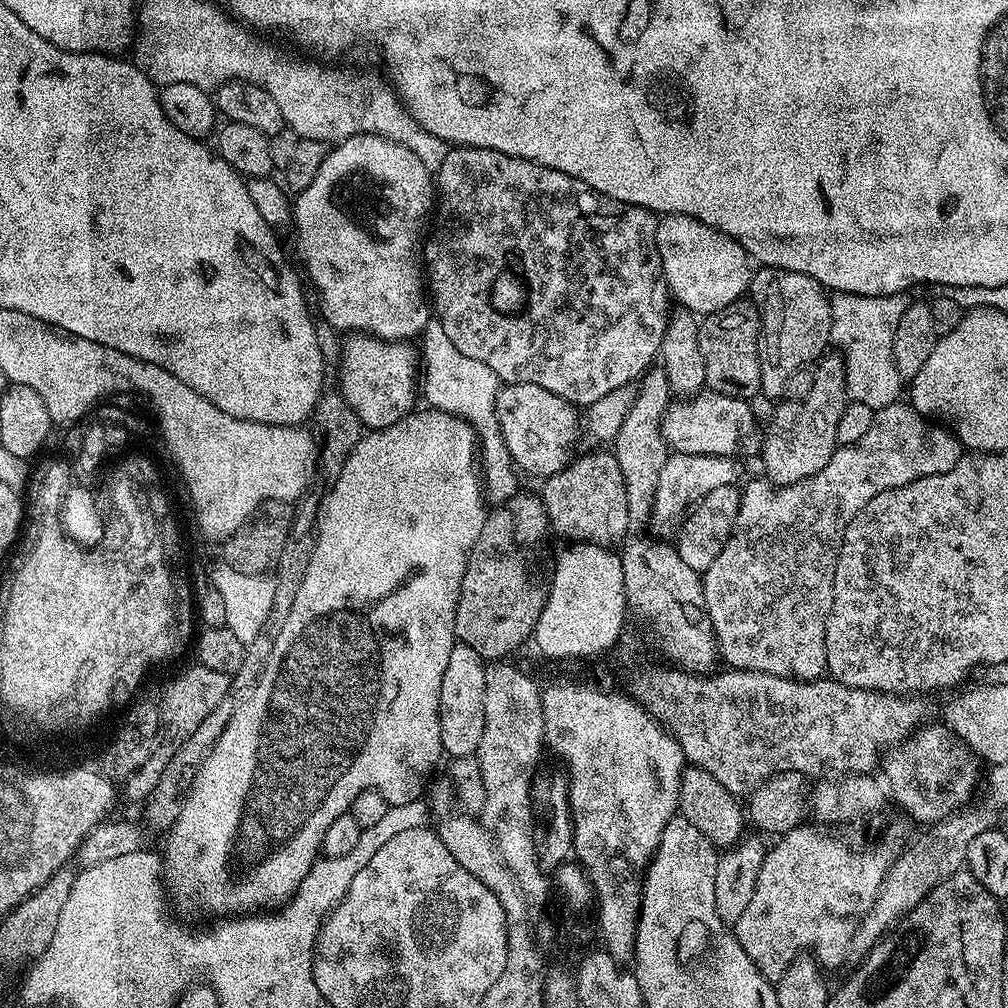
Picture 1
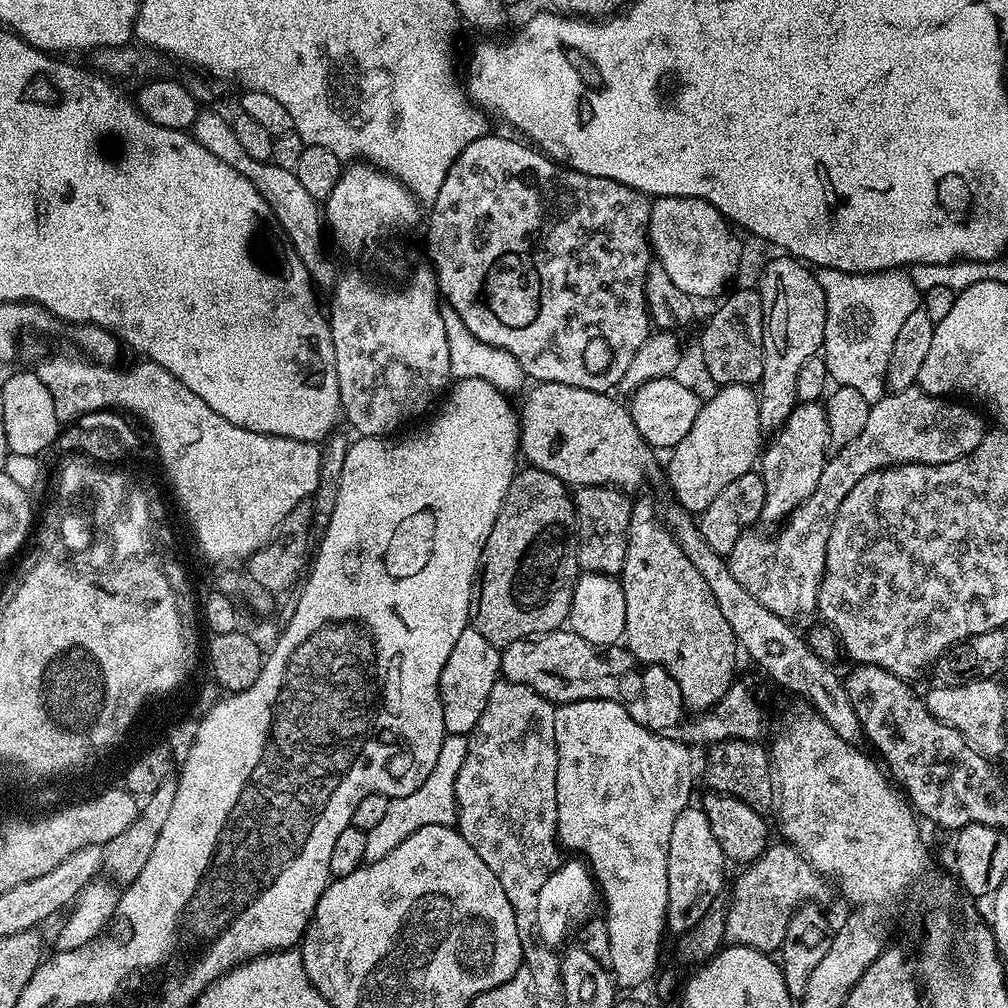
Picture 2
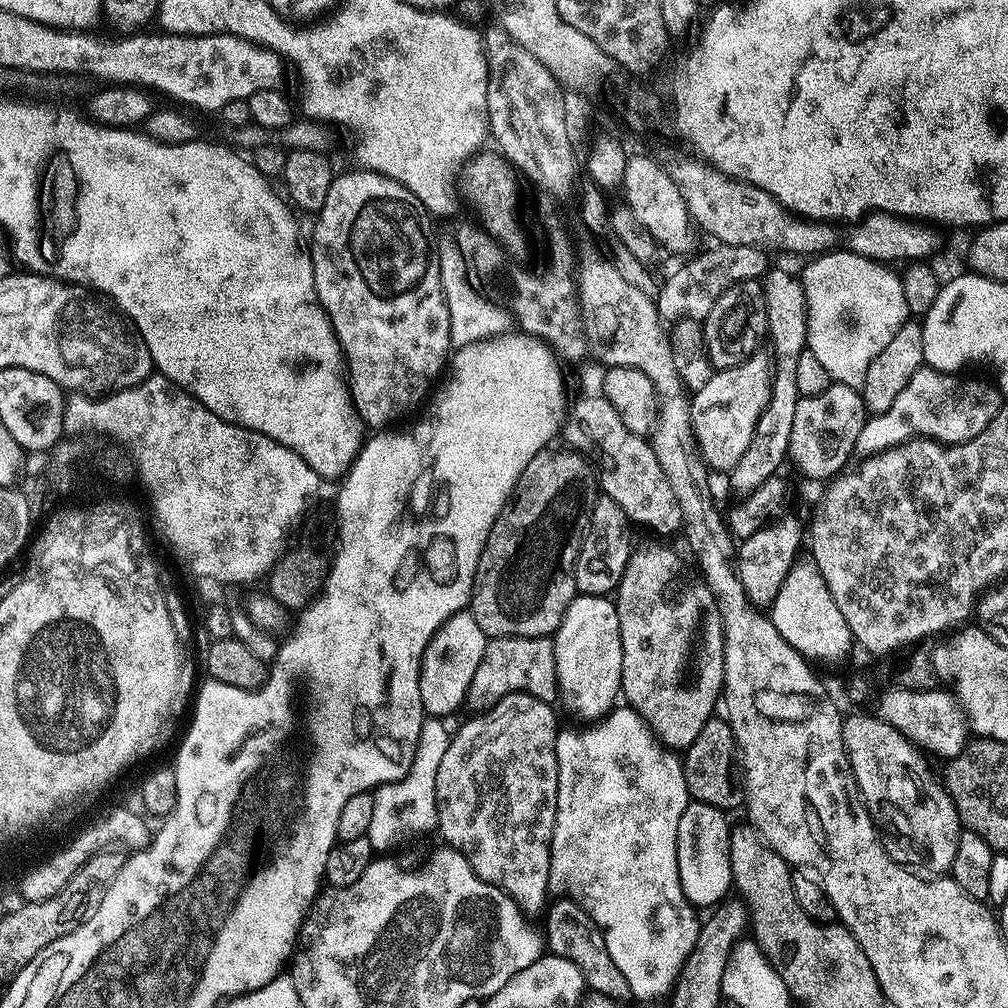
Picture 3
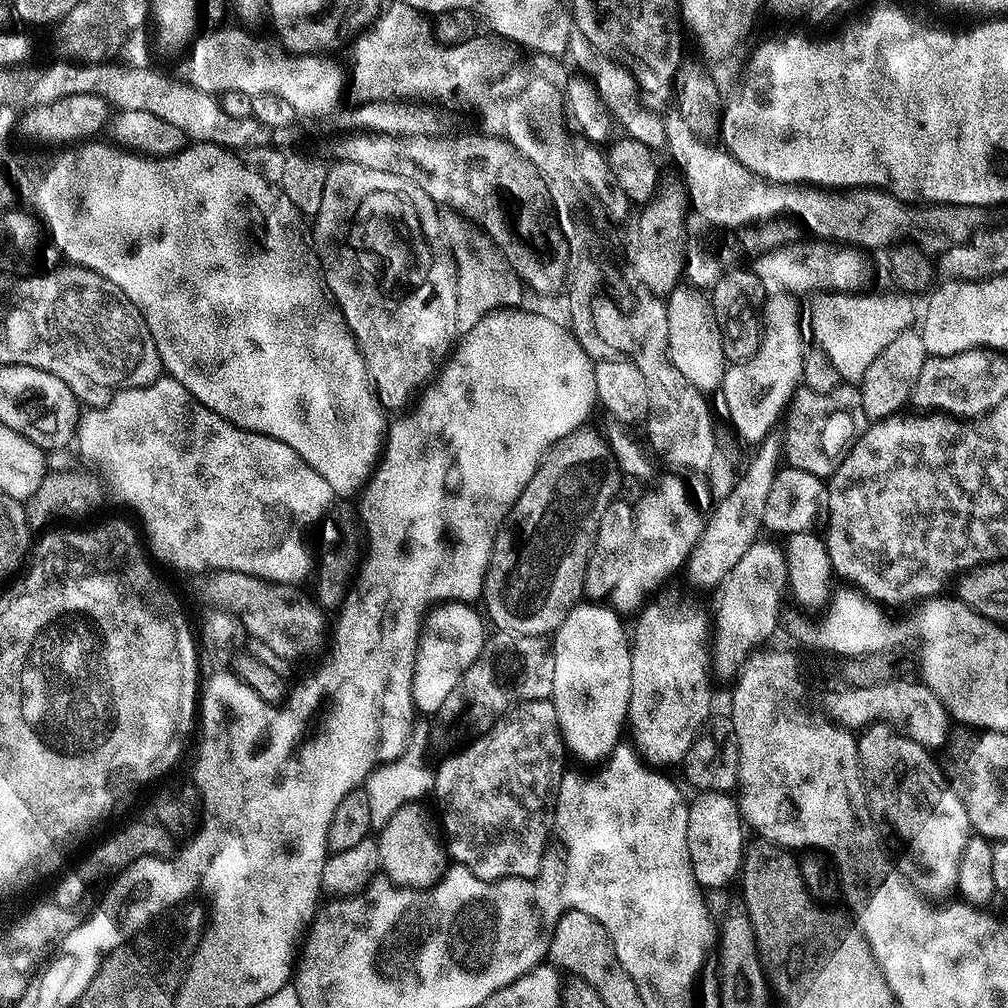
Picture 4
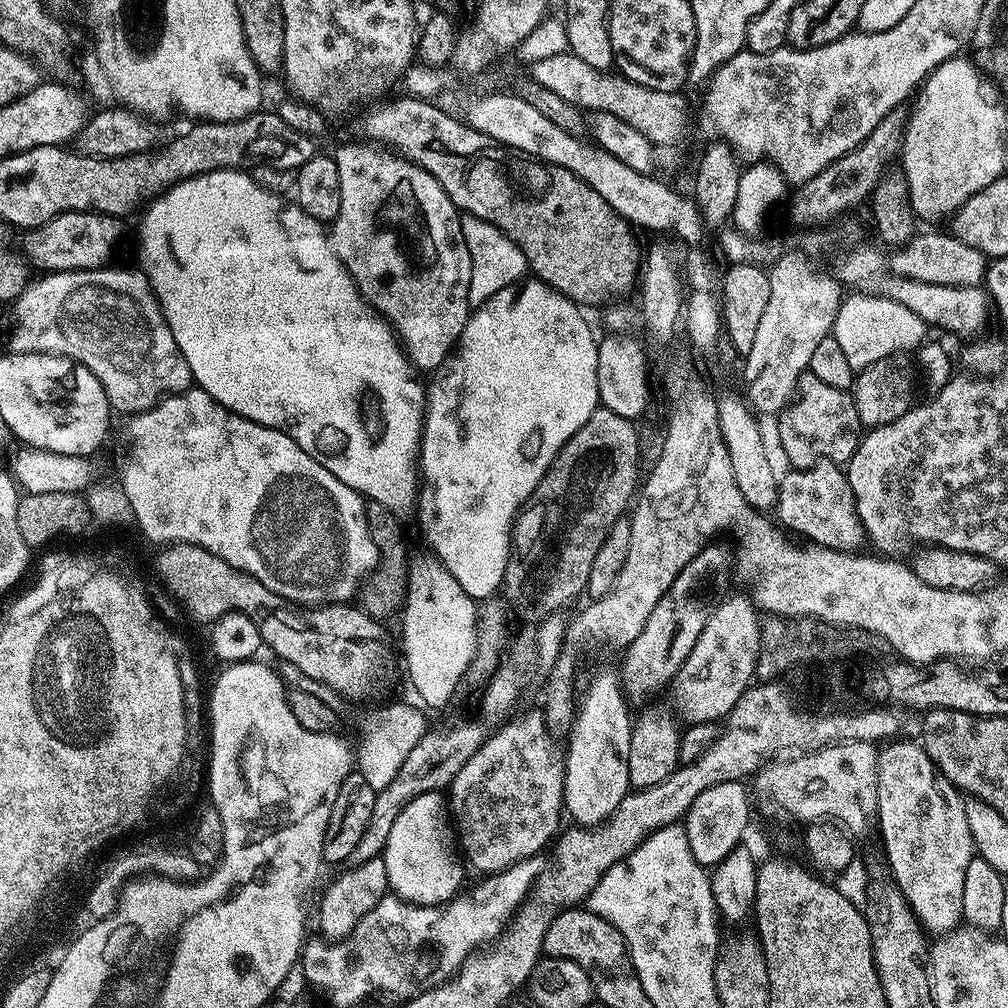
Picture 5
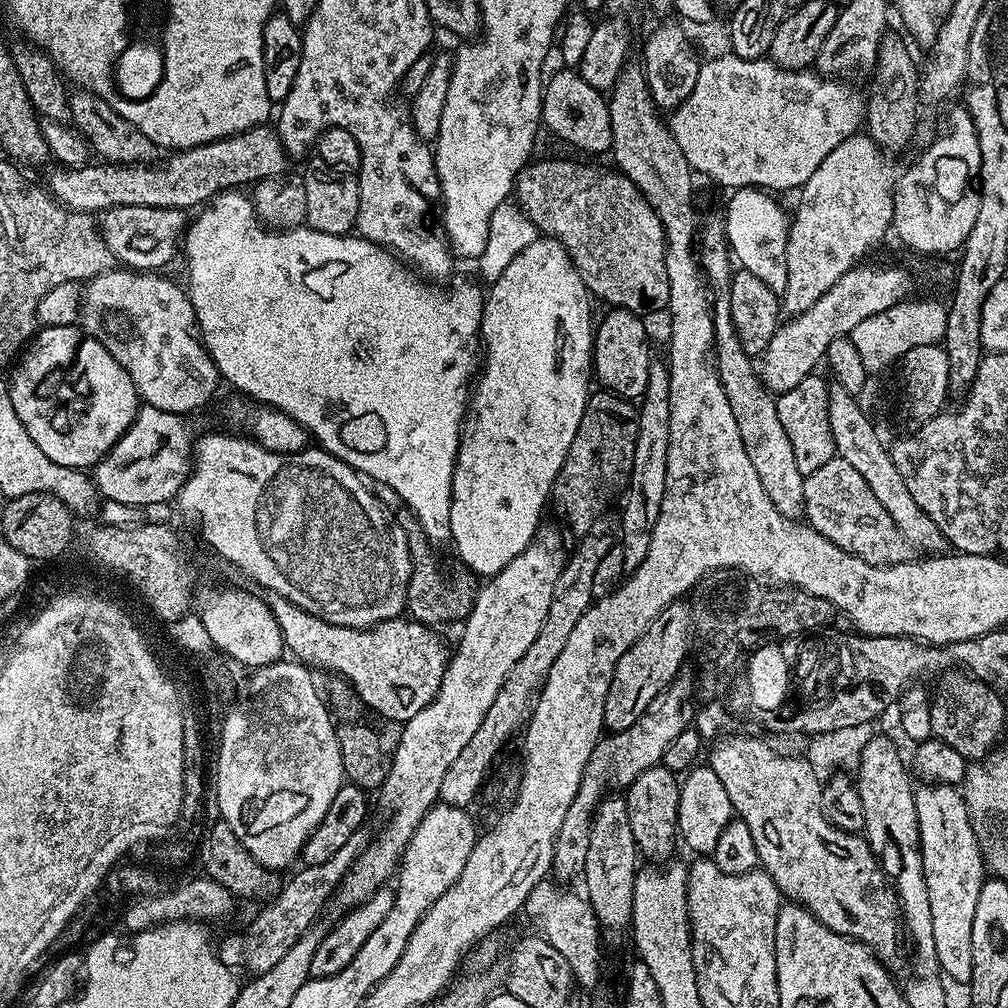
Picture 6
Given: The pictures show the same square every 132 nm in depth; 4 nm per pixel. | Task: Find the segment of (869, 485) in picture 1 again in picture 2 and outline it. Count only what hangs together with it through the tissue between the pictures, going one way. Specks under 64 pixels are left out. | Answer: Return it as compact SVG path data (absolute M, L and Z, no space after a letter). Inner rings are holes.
M913 386L901 392L889 391L871 405L862 434L858 434L858 438L843 445L837 451L840 453L837 456L835 453L825 464L822 478L818 478L818 486L814 486L814 494L810 494L808 501L795 508L788 517L784 526L788 528L781 527L779 529L781 532L773 540L759 540L758 537L752 536L753 534L745 534L738 538L738 542L734 542L732 551L726 556L728 568L734 574L734 578L738 578L741 586L774 614L793 618L792 616L804 616L807 612L815 613L818 608L820 583L826 566L826 546L830 530L834 526L836 515L846 494L850 494L850 490L854 490L854 486L858 486L858 482L862 482L866 474L876 472L880 468L894 468L898 464L954 462L970 454L982 442L986 431L983 418L974 409L967 408L964 404L955 404L952 400L955 399L931 396L928 392L923 392L919 386Z

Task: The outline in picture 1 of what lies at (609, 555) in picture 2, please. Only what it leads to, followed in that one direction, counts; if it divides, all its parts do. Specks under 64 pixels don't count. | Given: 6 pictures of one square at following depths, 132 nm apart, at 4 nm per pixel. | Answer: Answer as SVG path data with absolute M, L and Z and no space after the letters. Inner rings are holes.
M611 451L608 452L588 452L585 456L577 455L572 463L564 469L563 472L547 477L543 481L544 492L542 491L542 499L544 501L544 509L548 511L548 522L553 533L557 532L560 536L565 536L565 541L575 542L578 544L598 544L601 546L619 545L621 541L629 535L628 515L626 514L626 482L622 482L622 466L618 466L618 458Z

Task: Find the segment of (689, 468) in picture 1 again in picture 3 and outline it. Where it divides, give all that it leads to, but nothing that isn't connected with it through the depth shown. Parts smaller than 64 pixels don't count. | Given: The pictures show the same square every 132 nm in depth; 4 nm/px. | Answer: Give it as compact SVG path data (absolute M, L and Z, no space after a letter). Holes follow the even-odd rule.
M767 351L756 352L746 362L733 368L722 368L713 371L709 382L702 389L694 393L690 400L692 413L692 434L698 456L705 460L712 468L724 474L731 473L732 468L738 466L742 454L746 454L746 446L750 446L750 438L754 438L754 426L758 426L758 418L762 410L766 410L766 402L770 402L772 393L772 368Z

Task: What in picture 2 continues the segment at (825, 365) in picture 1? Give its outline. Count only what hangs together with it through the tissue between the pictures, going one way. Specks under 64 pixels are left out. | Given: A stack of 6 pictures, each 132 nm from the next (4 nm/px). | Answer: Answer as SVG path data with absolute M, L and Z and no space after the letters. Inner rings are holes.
M797 403L788 421L775 433L774 439L776 441L763 451L758 464L766 486L766 502L760 520L779 525L787 521L795 508L805 504L810 494L814 494L814 486L818 486L818 478L822 478L822 470L830 459L830 437L824 404Z

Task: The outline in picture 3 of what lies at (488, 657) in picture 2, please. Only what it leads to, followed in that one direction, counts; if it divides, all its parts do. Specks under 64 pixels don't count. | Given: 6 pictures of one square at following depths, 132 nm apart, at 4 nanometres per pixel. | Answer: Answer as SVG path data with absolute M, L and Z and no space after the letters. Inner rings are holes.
M471 611L456 612L443 627L436 632L434 638L429 642L424 651L423 658L420 659L420 689L422 690L422 702L425 713L432 718L448 718L452 716L460 707L465 707L468 699L468 691L471 683L474 682L474 672L478 670L478 664L482 662L482 654L486 654L489 636L474 622Z

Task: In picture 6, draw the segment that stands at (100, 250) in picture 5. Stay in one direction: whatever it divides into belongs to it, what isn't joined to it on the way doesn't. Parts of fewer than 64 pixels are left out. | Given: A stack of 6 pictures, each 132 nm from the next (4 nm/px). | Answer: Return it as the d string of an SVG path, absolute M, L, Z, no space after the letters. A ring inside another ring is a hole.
M113 207L101 213L98 227L115 261L135 271L157 271L164 269L175 254L177 257L186 231L186 214L174 207Z

